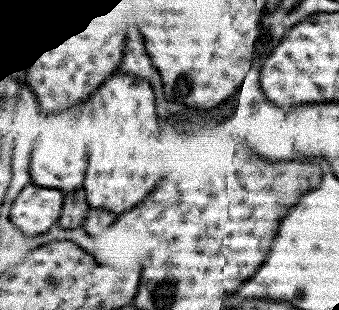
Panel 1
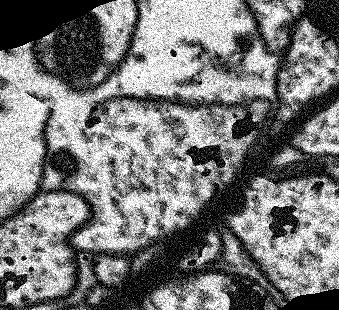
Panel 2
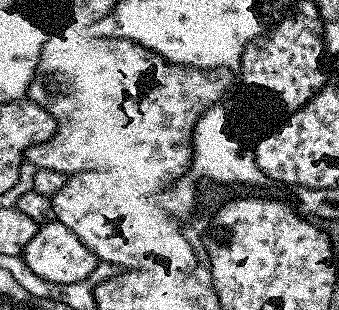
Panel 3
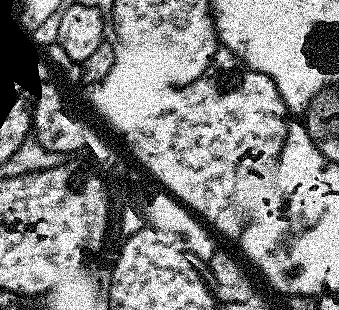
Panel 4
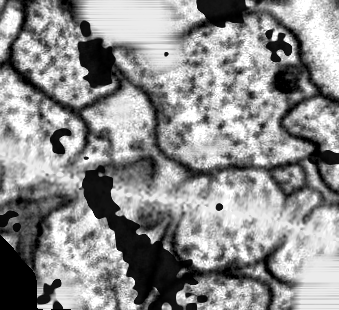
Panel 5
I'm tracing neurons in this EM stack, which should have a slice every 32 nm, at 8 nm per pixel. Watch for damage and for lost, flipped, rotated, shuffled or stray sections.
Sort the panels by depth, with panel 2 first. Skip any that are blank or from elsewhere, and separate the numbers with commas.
2, 4, 5, 1, 3

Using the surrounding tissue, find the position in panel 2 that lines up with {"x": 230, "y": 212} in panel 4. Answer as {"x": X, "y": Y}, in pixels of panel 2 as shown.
{"x": 222, "y": 127}

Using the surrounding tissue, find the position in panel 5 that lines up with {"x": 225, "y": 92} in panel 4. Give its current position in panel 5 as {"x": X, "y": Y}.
{"x": 278, "y": 80}

